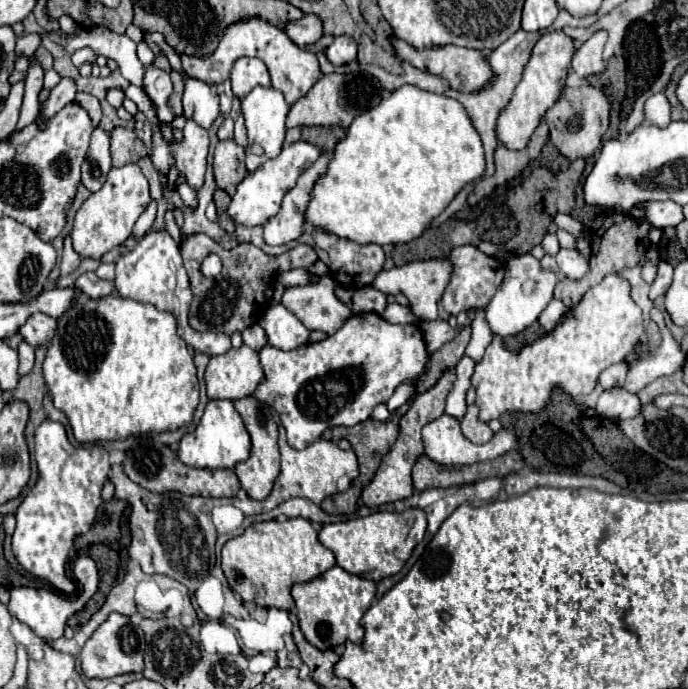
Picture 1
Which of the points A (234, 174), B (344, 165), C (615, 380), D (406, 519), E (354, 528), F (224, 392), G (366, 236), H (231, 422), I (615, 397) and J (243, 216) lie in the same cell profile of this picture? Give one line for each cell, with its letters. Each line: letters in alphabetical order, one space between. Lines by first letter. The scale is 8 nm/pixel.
A
B G
C
D E
F
H
I
J

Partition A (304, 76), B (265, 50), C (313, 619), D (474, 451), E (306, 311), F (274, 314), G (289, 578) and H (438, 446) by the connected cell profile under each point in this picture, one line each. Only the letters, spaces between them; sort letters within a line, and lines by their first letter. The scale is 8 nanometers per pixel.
A B
C
D H
E
F
G

